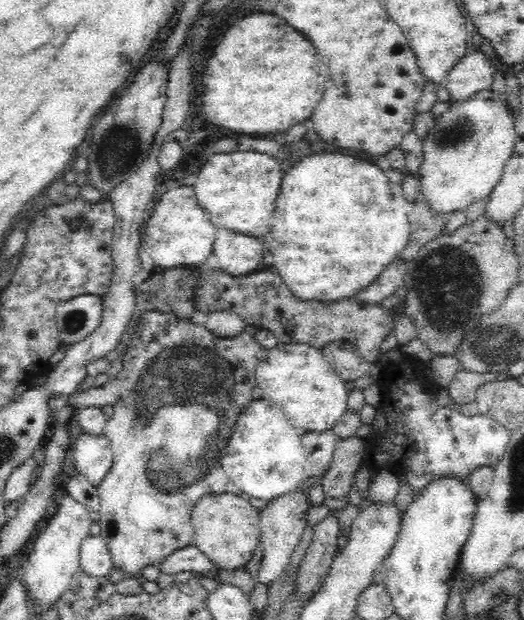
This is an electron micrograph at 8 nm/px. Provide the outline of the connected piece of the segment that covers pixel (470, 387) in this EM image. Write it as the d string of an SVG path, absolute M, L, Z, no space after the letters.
M458 370L452 378L452 382L445 388L448 396L454 404L464 404L475 400L475 392L478 387L494 380L504 380L505 374L492 375Z

